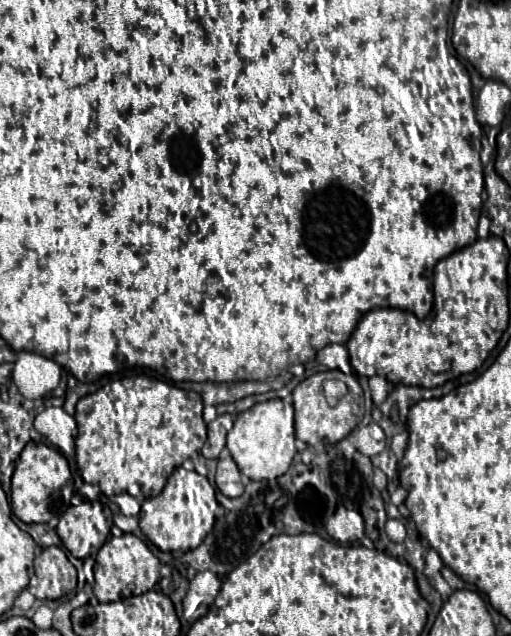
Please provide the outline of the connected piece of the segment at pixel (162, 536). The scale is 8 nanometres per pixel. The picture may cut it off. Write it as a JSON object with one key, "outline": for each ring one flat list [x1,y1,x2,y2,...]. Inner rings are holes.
{"outline":[[183,466,175,468,169,476,163,492,155,498,147,498,141,504,139,514,139,526,143,534,163,552,173,550,191,550,197,548,203,538,214,528,218,507,216,491,205,476,199,476,197,472,187,472]]}

